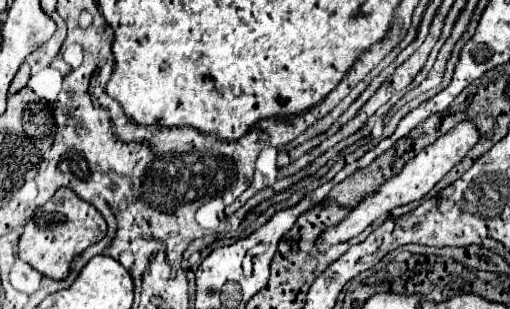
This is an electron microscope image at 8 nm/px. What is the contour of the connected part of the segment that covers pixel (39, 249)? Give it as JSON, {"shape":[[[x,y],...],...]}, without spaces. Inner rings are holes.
{"shape":[[[59,188],[53,198],[39,206],[33,218],[25,224],[25,230],[19,238],[19,252],[17,256],[31,264],[37,272],[47,278],[63,280],[69,274],[69,264],[73,256],[87,250],[91,244],[99,242],[107,232],[107,224],[103,216],[85,200],[81,200],[73,190]]]}

